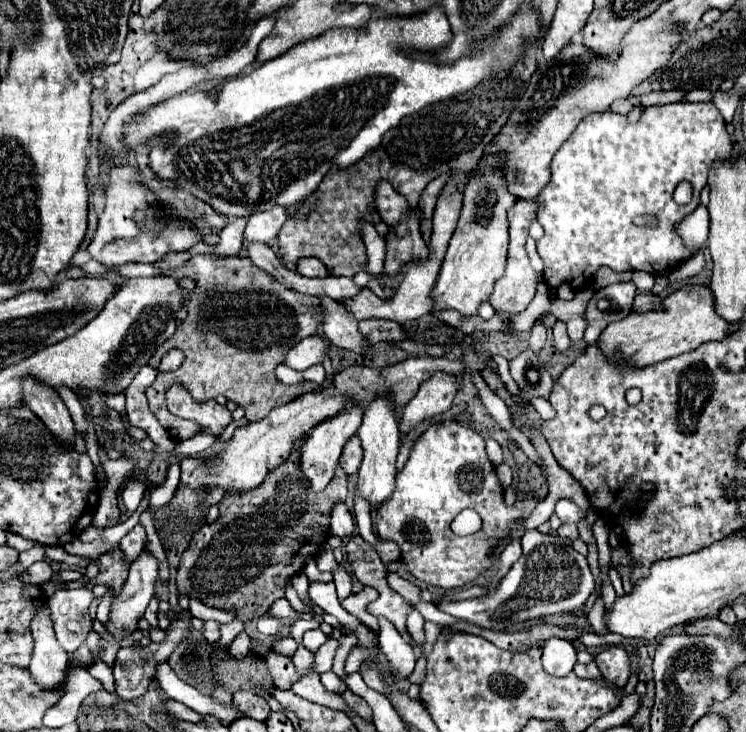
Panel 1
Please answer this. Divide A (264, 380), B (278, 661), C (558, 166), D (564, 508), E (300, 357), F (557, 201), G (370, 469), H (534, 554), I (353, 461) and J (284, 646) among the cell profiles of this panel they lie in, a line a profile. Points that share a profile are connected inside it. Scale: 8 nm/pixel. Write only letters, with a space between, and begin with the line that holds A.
A
B
C F
D
E
G
H
I
J

